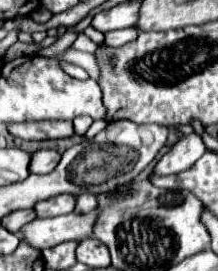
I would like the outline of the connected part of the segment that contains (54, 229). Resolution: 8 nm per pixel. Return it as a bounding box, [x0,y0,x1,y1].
[20,210,98,250]

